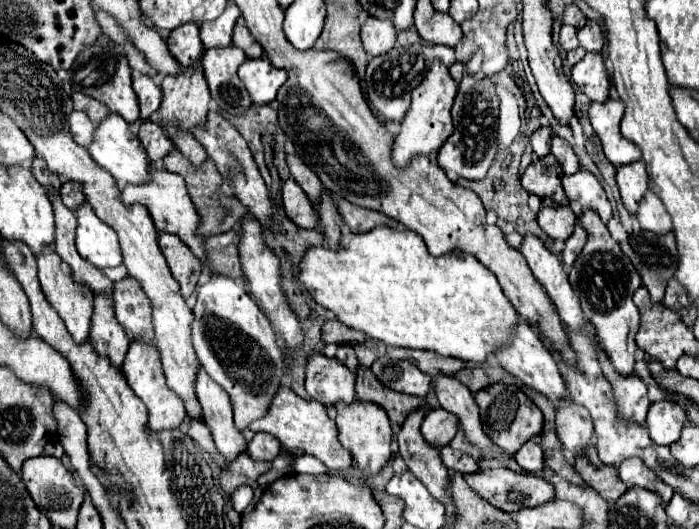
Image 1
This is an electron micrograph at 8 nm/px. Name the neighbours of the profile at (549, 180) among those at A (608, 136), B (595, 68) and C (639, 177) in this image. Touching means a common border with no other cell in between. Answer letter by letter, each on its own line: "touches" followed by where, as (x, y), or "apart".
A: apart
B: apart
C: apart

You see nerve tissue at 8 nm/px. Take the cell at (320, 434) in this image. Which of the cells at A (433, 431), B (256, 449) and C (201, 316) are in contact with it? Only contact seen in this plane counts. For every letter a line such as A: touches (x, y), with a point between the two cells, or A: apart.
A: apart
B: touches (272, 436)
C: touches (268, 406)

